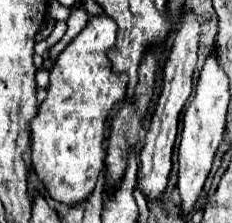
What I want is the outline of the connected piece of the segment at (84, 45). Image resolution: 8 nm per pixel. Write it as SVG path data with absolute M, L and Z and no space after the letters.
M90 16L86 28L60 52L54 68L50 70L50 84L48 84L48 96L38 108L36 118L30 124L30 136L32 136L32 168L36 174L42 178L44 186L50 192L50 198L56 202L62 202L66 206L74 206L84 202L96 182L98 176L104 170L104 138L106 138L106 120L110 118L114 106L126 98L126 84L128 76L126 74L116 74L110 68L108 60L108 50L116 42L116 22L106 16Z

